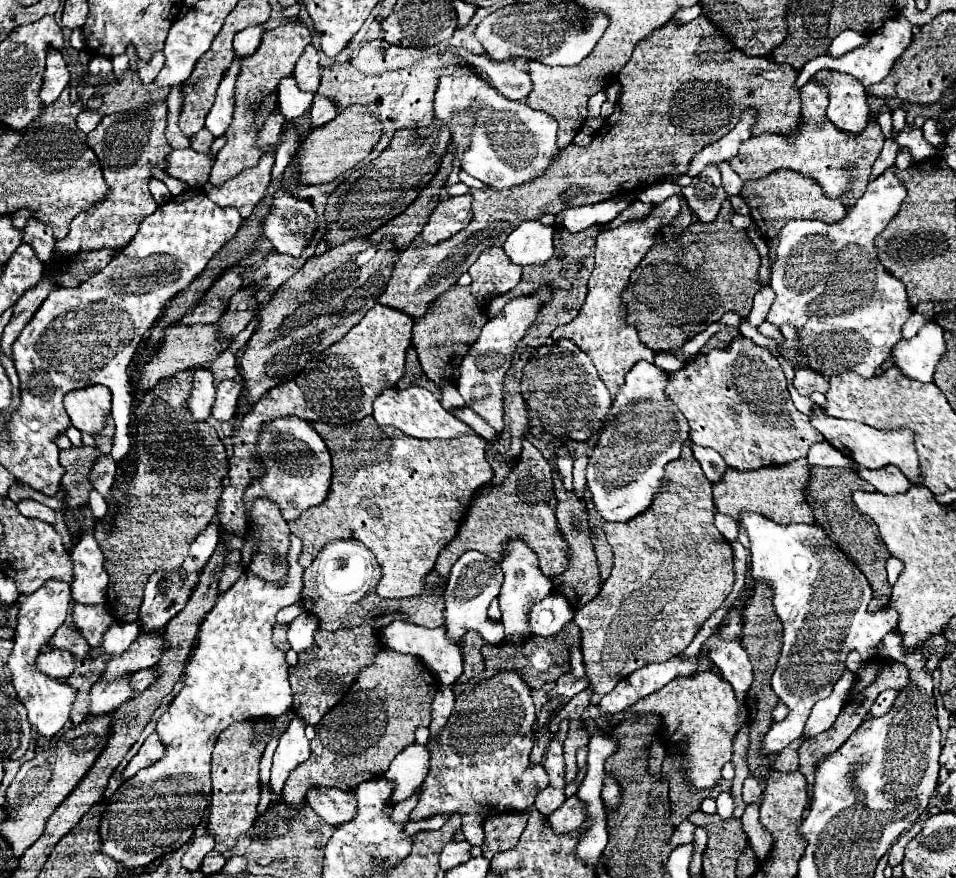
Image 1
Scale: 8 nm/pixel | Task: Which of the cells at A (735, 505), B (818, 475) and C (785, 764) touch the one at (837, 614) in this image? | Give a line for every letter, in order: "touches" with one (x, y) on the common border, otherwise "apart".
A: touches (772, 520)
B: touches (856, 566)
C: touches (788, 743)

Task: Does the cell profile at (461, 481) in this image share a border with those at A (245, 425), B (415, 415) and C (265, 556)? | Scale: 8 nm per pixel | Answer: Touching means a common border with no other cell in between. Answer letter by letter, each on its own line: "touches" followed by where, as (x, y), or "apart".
A: touches (341, 424)
B: touches (415, 436)
C: touches (288, 527)

